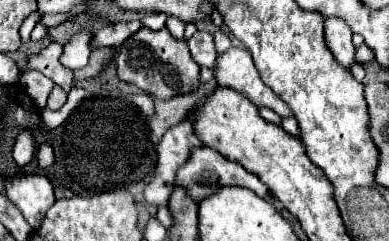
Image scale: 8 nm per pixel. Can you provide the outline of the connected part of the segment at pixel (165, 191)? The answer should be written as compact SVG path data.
M183 120L165 132L163 140L157 146L159 164L155 166L155 174L151 182L145 186L143 196L151 206L167 206L167 200L173 192L173 182L177 170L189 160L193 148L199 148L201 142L193 134L191 120Z

